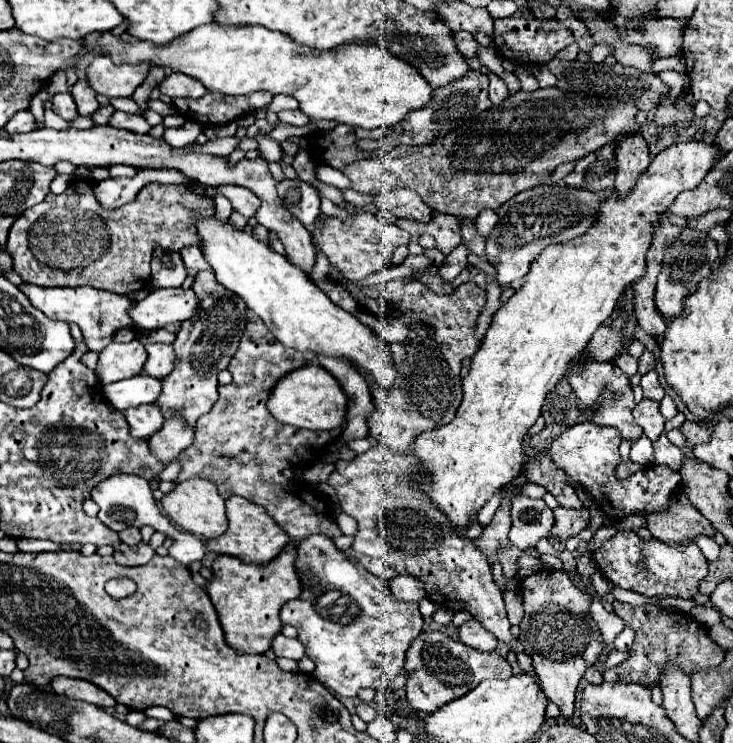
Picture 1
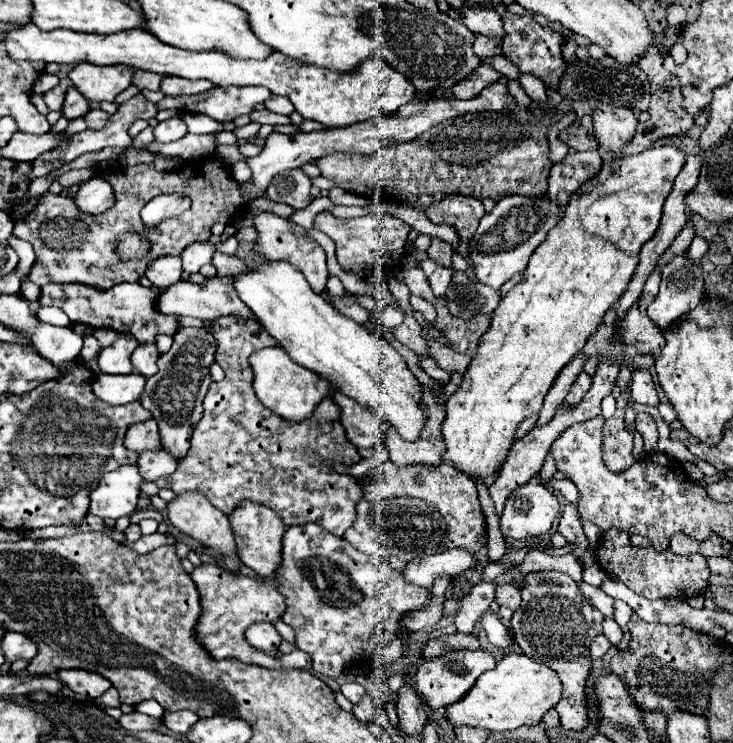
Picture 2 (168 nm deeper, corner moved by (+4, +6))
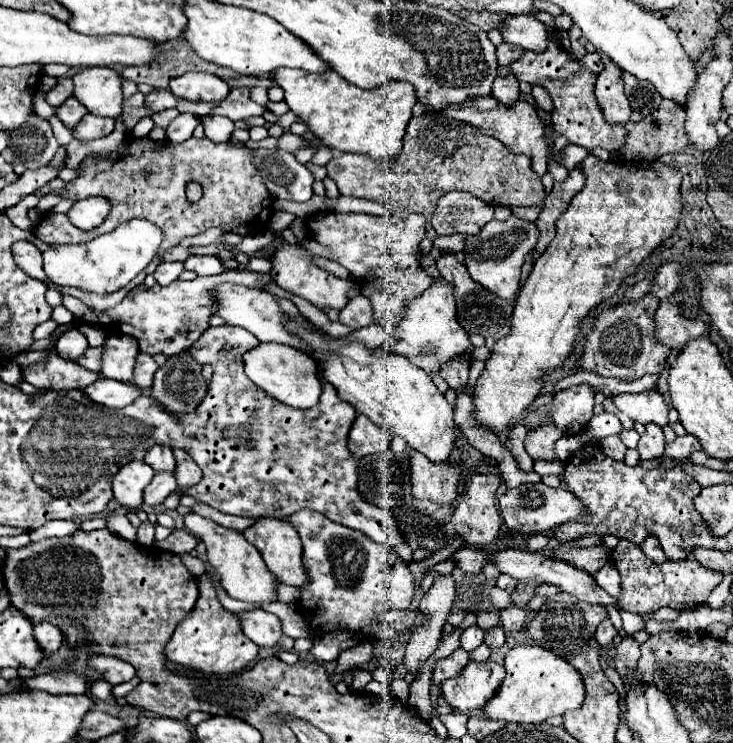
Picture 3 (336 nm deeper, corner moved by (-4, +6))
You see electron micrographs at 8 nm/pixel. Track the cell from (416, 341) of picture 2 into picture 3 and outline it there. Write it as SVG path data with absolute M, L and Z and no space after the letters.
M452 357L450 361L446 361L444 365L440 365L440 375L444 377L444 381L450 385L450 389L464 389L468 383L468 357Z

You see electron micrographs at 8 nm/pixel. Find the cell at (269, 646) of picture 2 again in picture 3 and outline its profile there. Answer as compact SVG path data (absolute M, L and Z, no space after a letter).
M256 609L250 613L240 613L240 619L244 635L258 647L276 647L280 643L282 625L276 615Z

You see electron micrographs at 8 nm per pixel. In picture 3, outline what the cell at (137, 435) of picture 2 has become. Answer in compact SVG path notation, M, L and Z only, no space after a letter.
M154 443L152 447L148 447L144 461L156 471L174 471L174 465L176 465L168 443Z

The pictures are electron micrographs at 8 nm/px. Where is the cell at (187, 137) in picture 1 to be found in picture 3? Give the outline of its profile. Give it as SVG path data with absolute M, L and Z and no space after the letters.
M180 113L166 129L166 139L172 143L182 143L186 139L192 137L192 131L196 129L196 125L200 123L200 119L192 113Z

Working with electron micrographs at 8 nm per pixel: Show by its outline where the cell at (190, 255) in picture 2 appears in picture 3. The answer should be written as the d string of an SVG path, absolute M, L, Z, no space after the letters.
M190 255L184 261L184 267L188 271L198 273L198 275L216 275L216 273L222 273L224 271L220 259L218 257L212 257L212 255Z

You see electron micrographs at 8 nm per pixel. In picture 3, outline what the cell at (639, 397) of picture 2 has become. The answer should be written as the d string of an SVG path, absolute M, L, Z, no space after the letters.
M648 389L642 393L624 393L614 397L614 405L624 411L630 419L640 421L642 425L646 423L656 423L656 425L666 425L668 423L668 405L664 403L662 395L658 389Z

